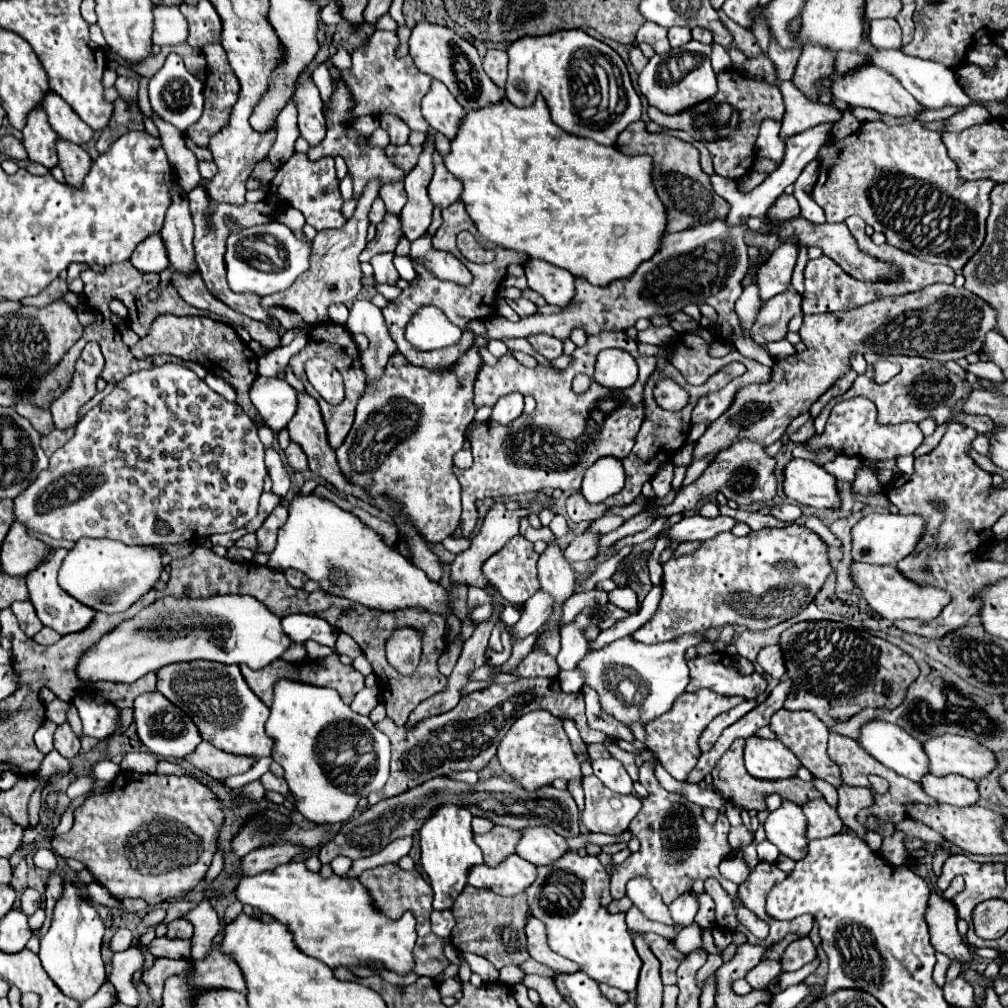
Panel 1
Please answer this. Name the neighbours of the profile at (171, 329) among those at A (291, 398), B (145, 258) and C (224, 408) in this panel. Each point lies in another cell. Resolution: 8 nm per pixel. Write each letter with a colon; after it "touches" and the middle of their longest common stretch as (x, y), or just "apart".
A: touches (248, 393)
B: apart
C: touches (242, 408)

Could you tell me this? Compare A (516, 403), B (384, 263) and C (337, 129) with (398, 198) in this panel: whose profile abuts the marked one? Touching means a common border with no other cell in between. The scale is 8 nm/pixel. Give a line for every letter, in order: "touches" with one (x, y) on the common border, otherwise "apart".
A: apart
B: apart
C: touches (391, 181)

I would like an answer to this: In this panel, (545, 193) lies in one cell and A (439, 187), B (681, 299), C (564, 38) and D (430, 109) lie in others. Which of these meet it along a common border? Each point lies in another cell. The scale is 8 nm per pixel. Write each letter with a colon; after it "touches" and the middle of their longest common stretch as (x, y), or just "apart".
A: touches (453, 176)
B: touches (624, 278)
C: touches (554, 122)
D: touches (459, 127)

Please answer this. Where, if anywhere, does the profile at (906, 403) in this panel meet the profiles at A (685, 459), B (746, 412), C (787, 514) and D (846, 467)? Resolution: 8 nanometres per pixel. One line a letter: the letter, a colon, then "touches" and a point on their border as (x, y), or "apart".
A: apart
B: touches (923, 356)
C: apart
D: apart

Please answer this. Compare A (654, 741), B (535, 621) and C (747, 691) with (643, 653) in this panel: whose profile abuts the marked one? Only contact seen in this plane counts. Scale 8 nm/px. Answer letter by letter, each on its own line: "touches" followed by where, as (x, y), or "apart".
A: touches (664, 712)
B: apart
C: touches (690, 676)

